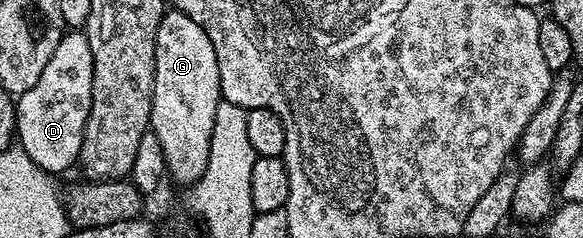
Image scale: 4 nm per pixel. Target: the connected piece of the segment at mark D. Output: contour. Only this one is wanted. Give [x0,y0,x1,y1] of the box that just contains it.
[16,32,92,175]

